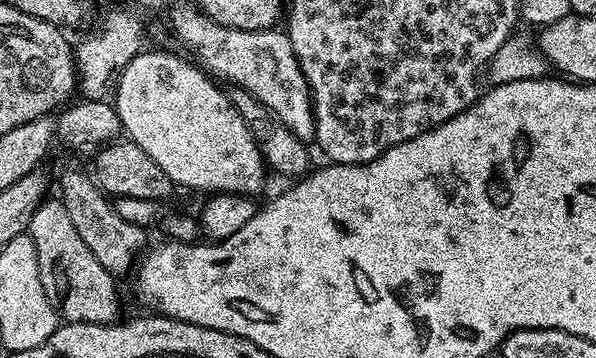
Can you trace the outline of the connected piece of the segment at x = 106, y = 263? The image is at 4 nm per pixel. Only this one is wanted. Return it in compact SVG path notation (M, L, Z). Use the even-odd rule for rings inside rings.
M75 169L69 170L59 181L59 189L63 192L61 200L69 211L69 219L73 219L73 227L77 227L77 235L81 235L81 239L85 239L85 247L89 247L89 251L93 251L93 255L101 263L101 267L105 267L108 273L120 275L119 273L125 272L131 264L131 268L136 264L137 258L144 248L144 226L134 225L121 219L121 215L115 213L114 204L108 200L103 190L88 174L87 177Z

